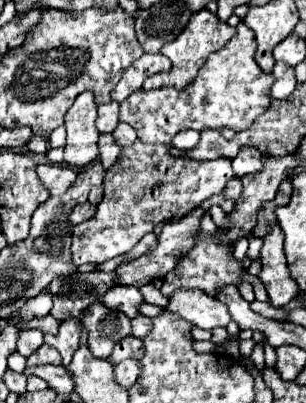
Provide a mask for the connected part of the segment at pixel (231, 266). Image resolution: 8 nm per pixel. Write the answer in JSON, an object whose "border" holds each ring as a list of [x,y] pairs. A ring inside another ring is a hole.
{"border":[[[209,212],[203,216],[201,220],[201,234],[195,242],[195,246],[181,258],[179,266],[165,276],[163,280],[163,286],[161,286],[161,292],[171,298],[171,294],[179,288],[199,288],[203,292],[207,292],[209,296],[217,296],[219,288],[221,286],[227,286],[227,284],[241,284],[243,282],[243,276],[247,276],[247,270],[243,268],[243,264],[233,256],[233,248],[227,246],[227,244],[221,244],[219,238],[221,238],[221,230],[219,227],[213,231],[214,224]],[[207,233],[215,233],[213,236]]]}

